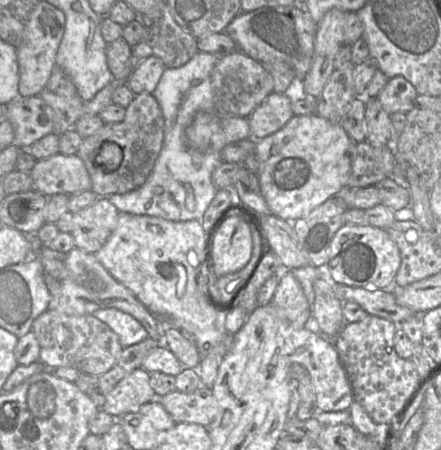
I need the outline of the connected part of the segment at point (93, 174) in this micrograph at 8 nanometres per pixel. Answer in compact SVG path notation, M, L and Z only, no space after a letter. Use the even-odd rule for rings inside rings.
M142 92L133 98L131 103L125 108L125 117L120 122L105 123L103 127L91 136L82 139L76 155L83 161L91 180L91 191L98 197L107 197L114 194L124 194L139 188L144 184L151 173L154 164L159 156L164 141L164 117L157 100L152 93ZM104 143L116 143L123 152L123 159L120 166L114 171L106 171L97 165L95 158Z

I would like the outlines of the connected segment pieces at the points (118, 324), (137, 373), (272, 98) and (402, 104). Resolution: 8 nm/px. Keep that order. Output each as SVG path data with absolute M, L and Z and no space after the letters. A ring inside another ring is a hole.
M116 308L99 309L92 315L107 324L118 335L123 347L137 344L149 337L148 332L137 319Z
M138 368L117 383L108 393L101 409L113 417L123 417L160 397L150 385L150 373Z
M272 92L248 117L251 136L263 139L283 128L293 116L290 99Z
M403 76L389 79L377 98L389 113L407 113L413 106L418 93L416 88Z

